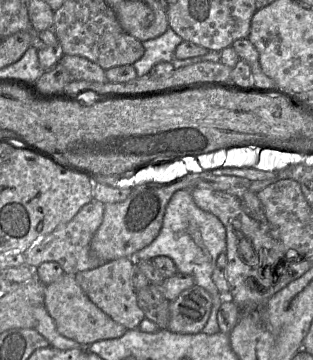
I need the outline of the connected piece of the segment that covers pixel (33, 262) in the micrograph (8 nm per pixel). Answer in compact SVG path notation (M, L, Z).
M93 199L85 204L67 223L59 225L42 239L36 239L24 252L24 263L33 269L45 261L55 261L64 273L76 274L102 265L102 262L91 250L91 240L99 228L104 214L105 204Z

